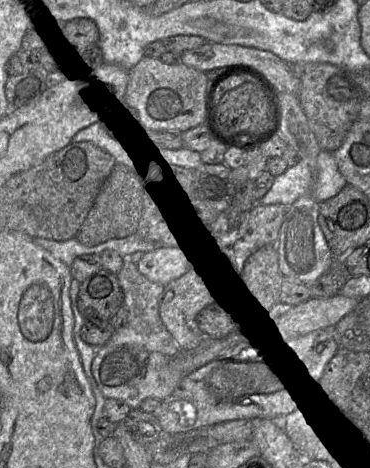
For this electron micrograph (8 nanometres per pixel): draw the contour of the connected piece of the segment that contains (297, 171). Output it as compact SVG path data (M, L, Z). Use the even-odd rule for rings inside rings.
M320 151L316 158L316 171L312 171L308 163L300 159L299 162L279 176L274 178L269 191L257 201L260 205L281 204L289 207L301 196L311 196L321 203L337 195L346 186L347 182L340 173L336 160L331 152Z

